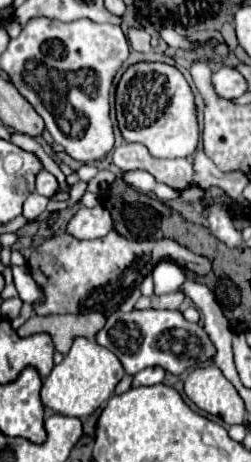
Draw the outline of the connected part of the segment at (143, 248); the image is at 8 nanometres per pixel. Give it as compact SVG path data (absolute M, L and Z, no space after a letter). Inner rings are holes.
M115 230L101 240L77 240L69 234L53 236L51 240L45 240L29 258L29 272L33 272L31 276L45 294L45 302L33 308L37 314L87 314L91 310L103 310L103 314L109 316L119 308L123 298L141 284L143 276L147 276L149 270L163 260L179 262L183 268L195 264L195 270L191 272L199 276L211 272L211 262L205 256L193 254L169 238L135 242L119 236Z

